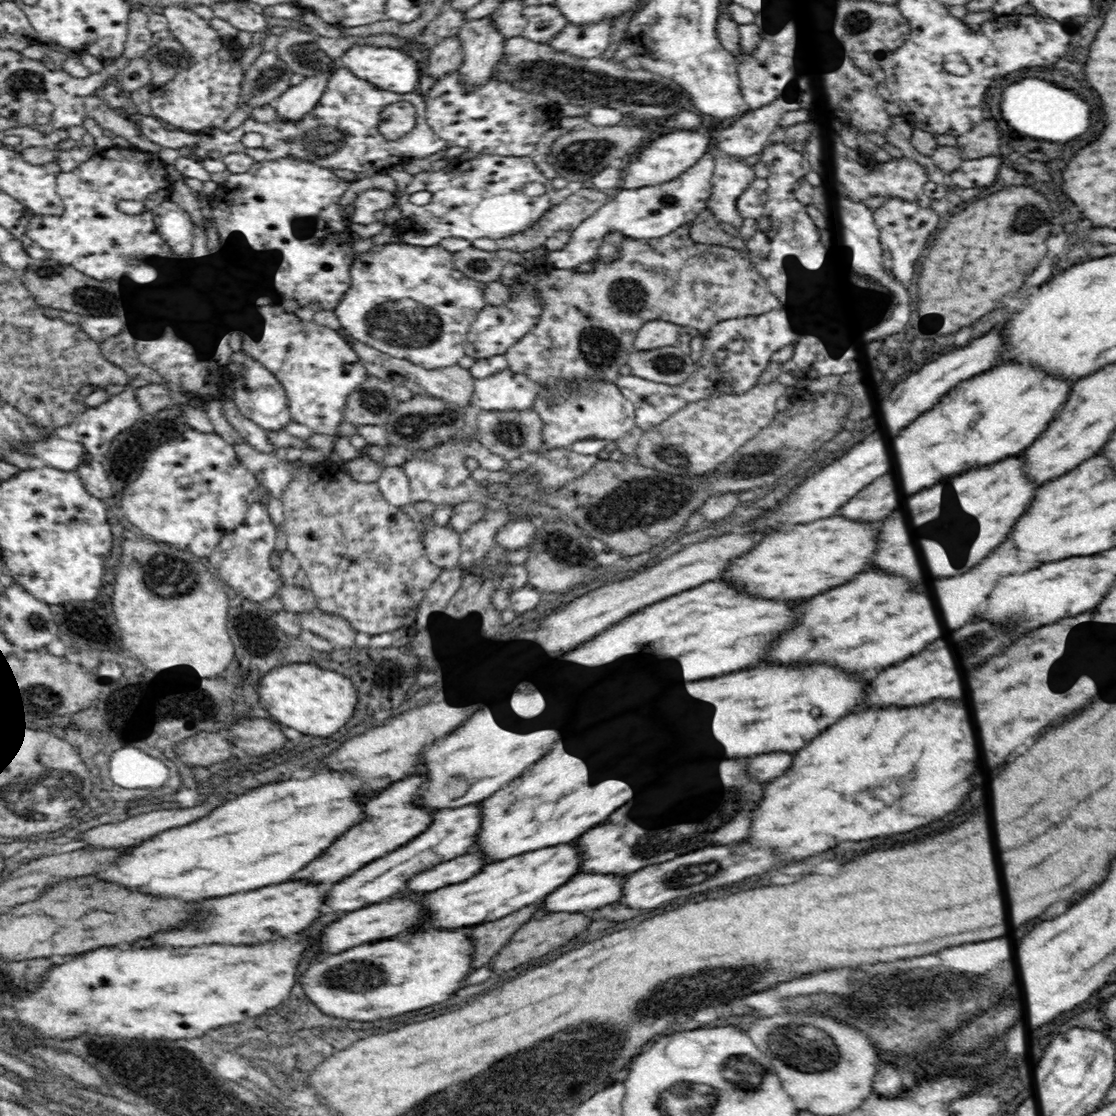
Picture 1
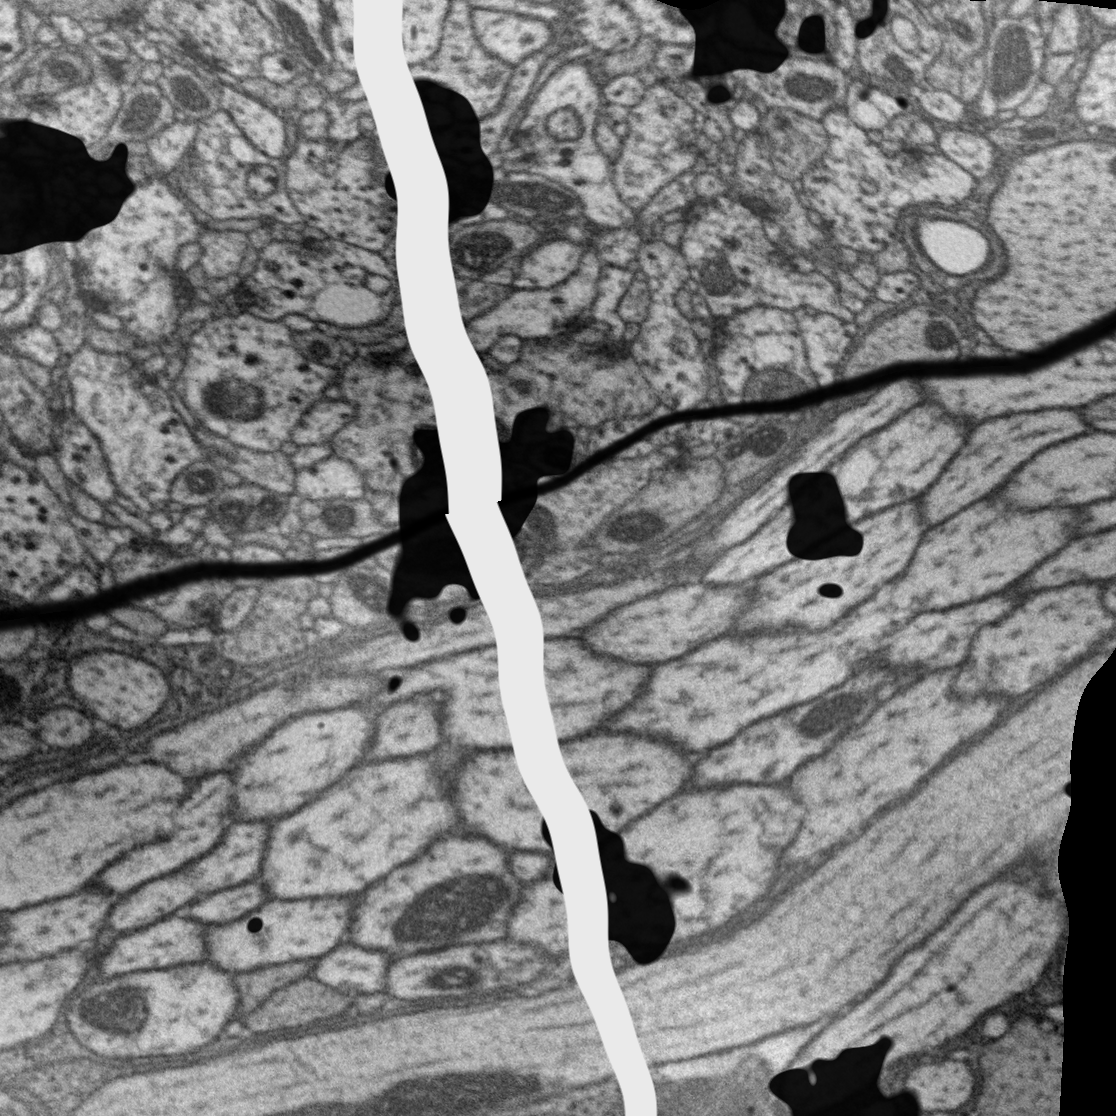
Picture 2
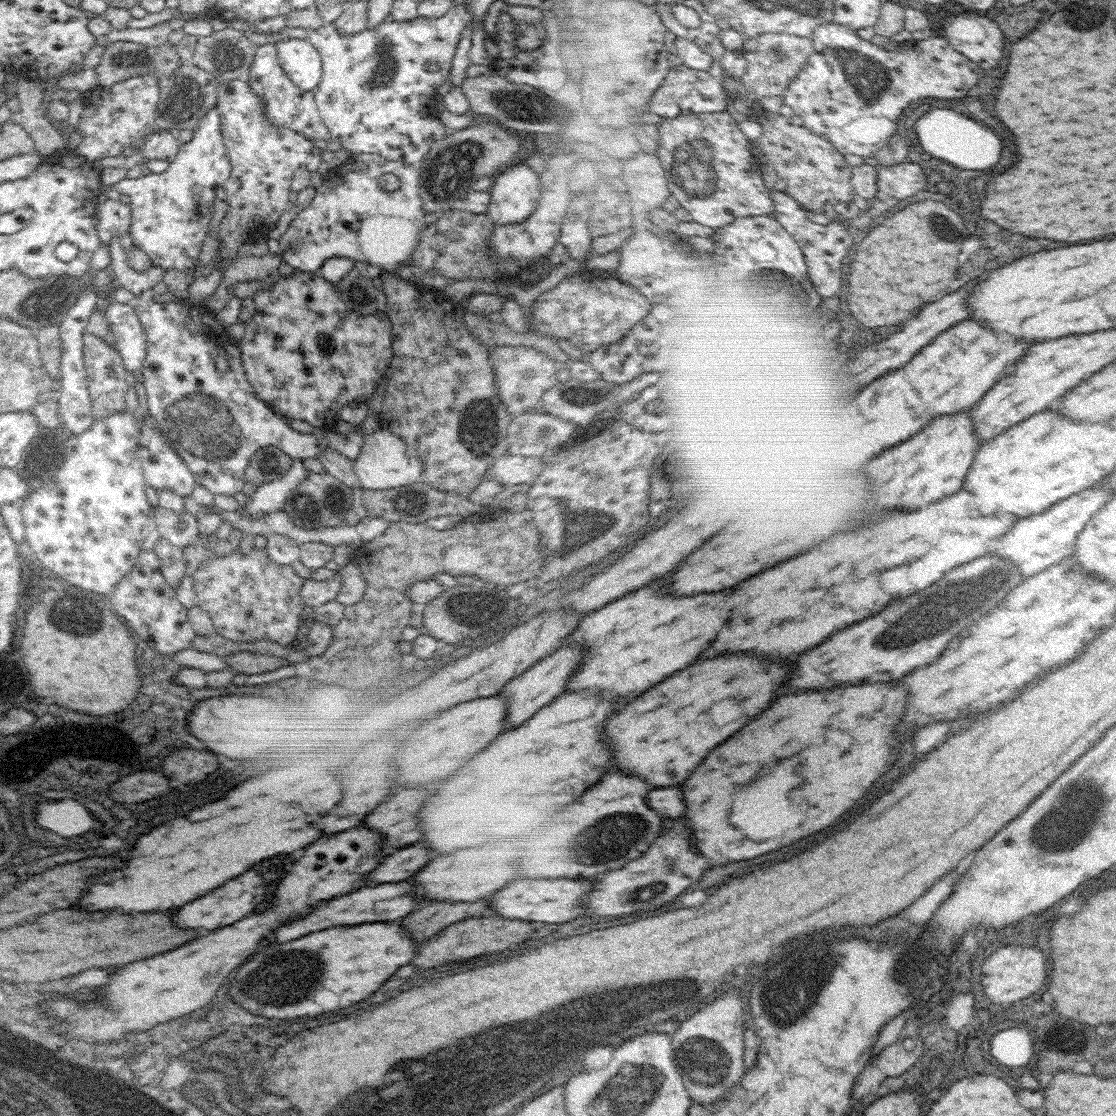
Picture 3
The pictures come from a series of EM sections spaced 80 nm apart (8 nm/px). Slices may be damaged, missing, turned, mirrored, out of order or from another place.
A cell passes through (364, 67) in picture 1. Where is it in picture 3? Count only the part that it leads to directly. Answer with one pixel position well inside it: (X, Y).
(298, 59)

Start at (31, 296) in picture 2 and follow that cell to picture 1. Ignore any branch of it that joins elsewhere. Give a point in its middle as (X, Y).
(174, 224)

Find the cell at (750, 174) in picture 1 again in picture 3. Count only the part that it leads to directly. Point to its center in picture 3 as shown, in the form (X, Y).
(576, 236)

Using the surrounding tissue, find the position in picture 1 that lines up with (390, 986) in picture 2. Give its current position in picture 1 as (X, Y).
(643, 894)

